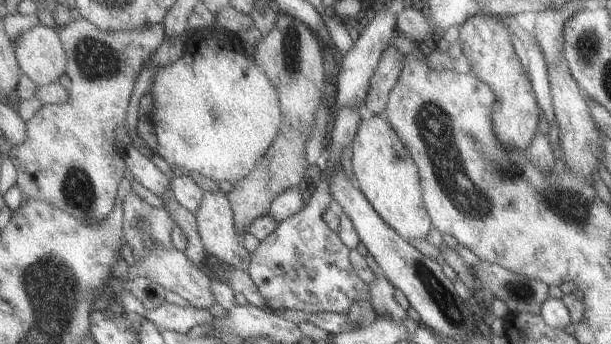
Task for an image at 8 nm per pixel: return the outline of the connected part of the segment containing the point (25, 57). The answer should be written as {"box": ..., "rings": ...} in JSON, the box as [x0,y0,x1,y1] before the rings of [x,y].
{"box":[16,25,69,85],"rings":[[[39,25],[35,29],[27,29],[17,39],[16,53],[20,60],[23,74],[29,75],[38,85],[51,85],[60,81],[68,74],[69,55],[63,43],[61,34],[54,27]]]}

